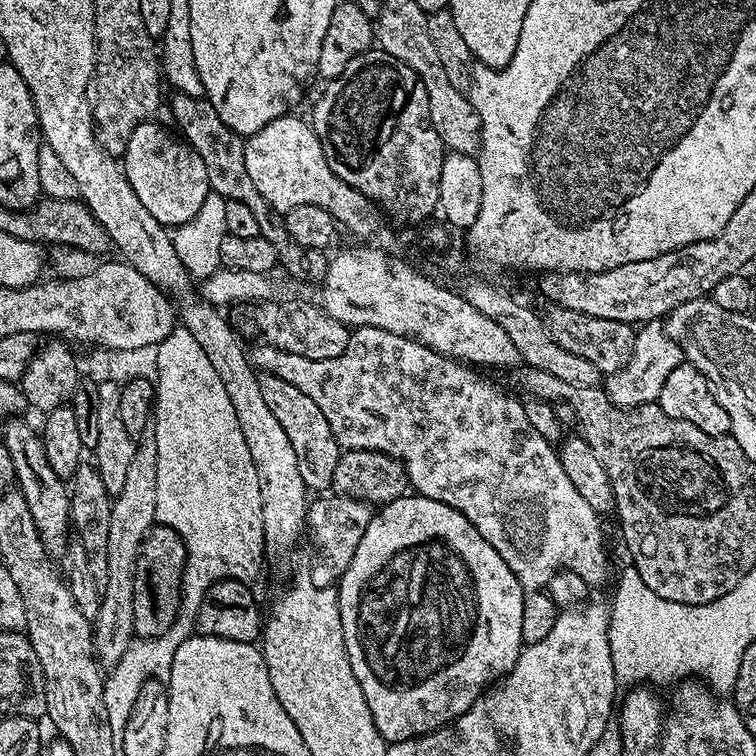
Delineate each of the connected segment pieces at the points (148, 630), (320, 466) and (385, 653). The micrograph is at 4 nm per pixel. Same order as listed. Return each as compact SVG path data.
M153 527L141 542L133 570L133 630L137 637L160 636L172 624L180 607L184 557L184 543L172 528Z
M265 370L259 373L259 377L262 399L266 401L266 406L270 406L274 418L278 418L282 430L286 430L286 438L290 438L290 446L294 446L294 454L298 454L298 471L302 473L304 487L316 494L327 493L331 489L334 470L338 466L342 451L331 432L329 422L317 403L298 390L297 386L292 386Z
M405 494L396 500L391 500L389 504L383 505L366 526L366 534L362 534L362 542L358 542L358 550L338 585L346 654L350 658L354 678L358 678L358 682L362 686L366 706L370 708L374 726L380 731L380 737L383 740L395 742L410 740L414 736L424 736L427 732L435 732L436 729L451 724L479 696L484 695L489 686L495 685L497 681L507 676L508 671L514 666L514 662L520 657L524 644L522 606L525 595L526 589L506 566L506 562L502 562L502 556L498 554L498 550L494 550L494 546L490 546L458 510L454 510L434 498L426 498L419 494Z

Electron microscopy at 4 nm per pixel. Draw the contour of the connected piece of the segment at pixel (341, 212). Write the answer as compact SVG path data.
M289 114L287 116L280 116L279 119L274 122L267 124L262 130L255 132L253 136L247 137L244 140L244 157L246 158L246 174L250 174L250 182L254 184L254 190L262 196L265 202L268 203L269 209L274 212L279 212L281 214L286 214L290 210L294 210L294 206L322 206L329 212L333 220L336 221L337 225L349 228L356 236L372 236L376 232L376 220L372 217L372 212L374 213L373 207L370 202L365 199L360 192L349 187L346 182L342 182L342 178L338 178L338 174L334 174L330 170L330 162L326 162L326 154L324 153L324 147L320 141L317 129L312 129L310 125L304 120L299 120L296 114Z

